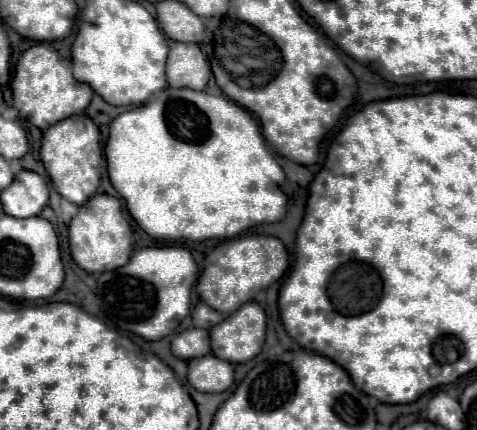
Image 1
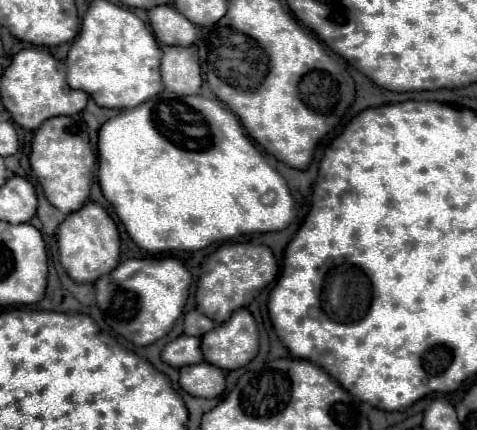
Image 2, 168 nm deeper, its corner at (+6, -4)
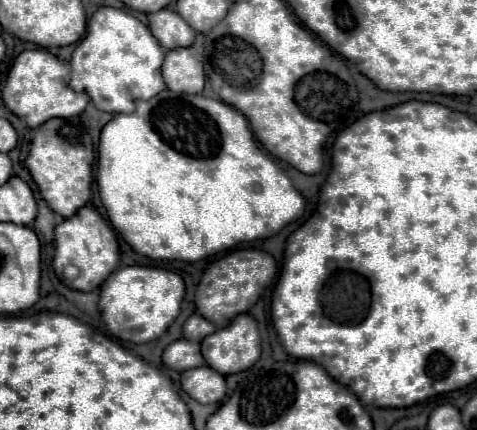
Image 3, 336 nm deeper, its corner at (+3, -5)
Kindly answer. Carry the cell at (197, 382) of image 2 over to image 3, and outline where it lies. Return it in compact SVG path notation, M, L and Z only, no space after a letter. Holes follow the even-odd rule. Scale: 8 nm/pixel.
M203 365L197 369L189 369L181 373L183 391L199 403L215 403L221 401L227 393L225 377L215 373L215 369Z

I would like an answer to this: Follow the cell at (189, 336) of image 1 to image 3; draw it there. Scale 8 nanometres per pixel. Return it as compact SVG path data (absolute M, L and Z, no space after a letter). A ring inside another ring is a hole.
M177 339L163 351L163 363L175 371L187 371L203 365L205 361L197 341Z

